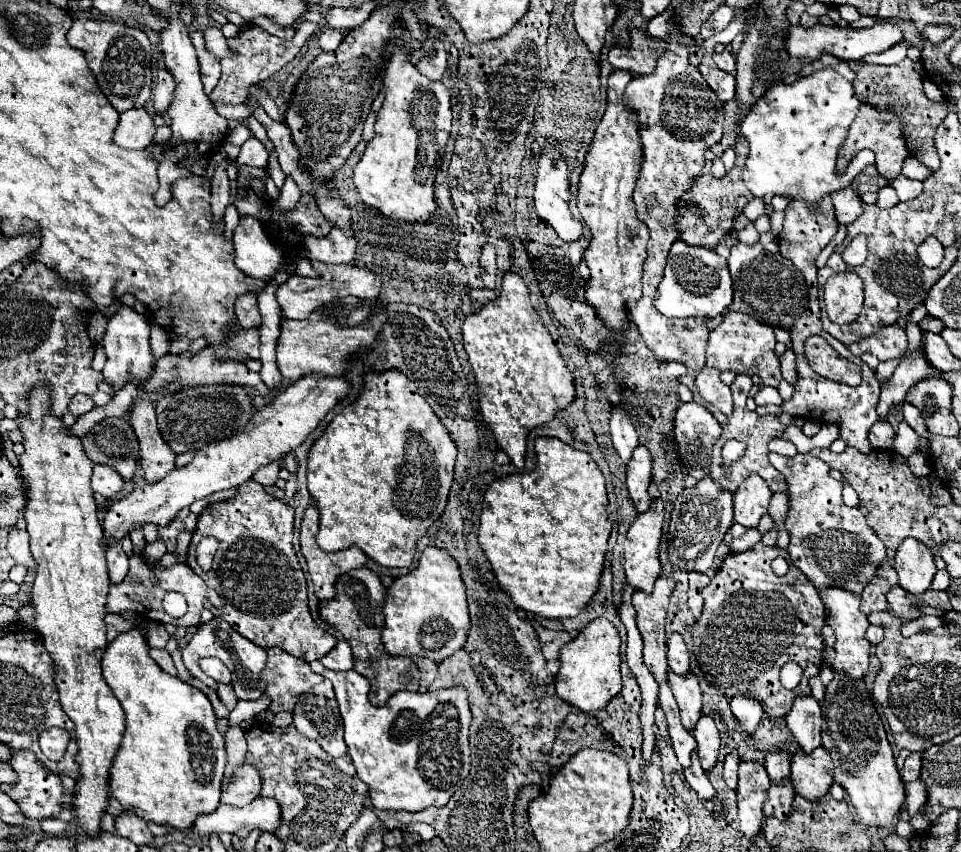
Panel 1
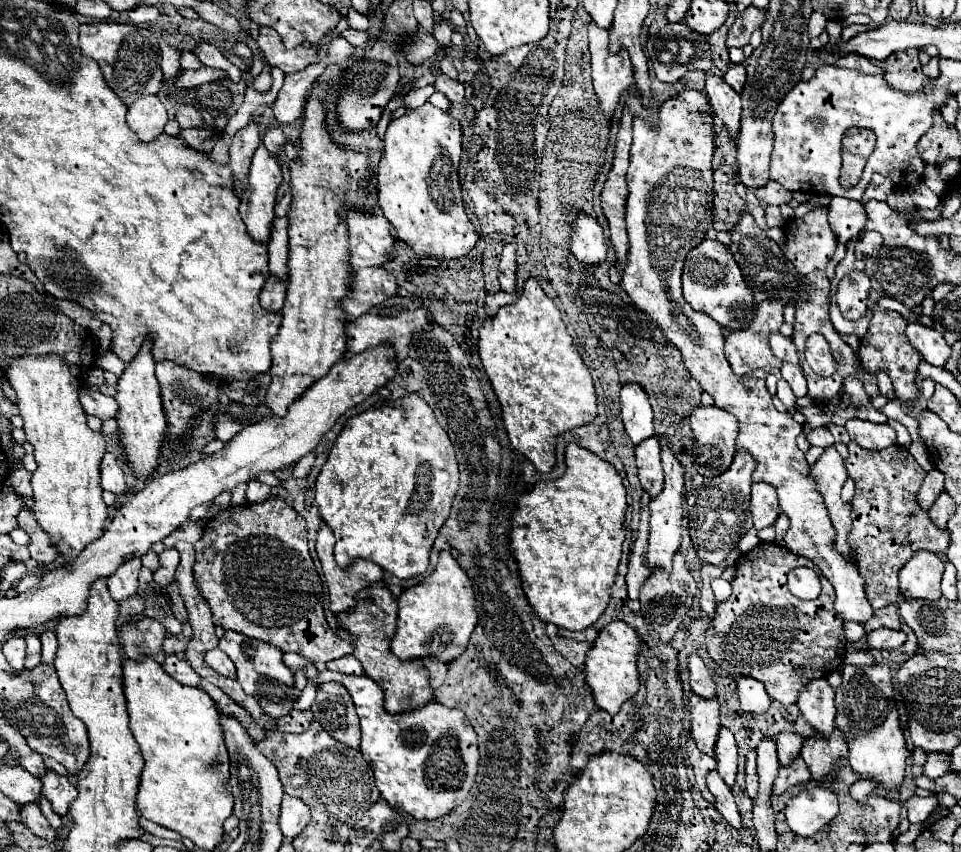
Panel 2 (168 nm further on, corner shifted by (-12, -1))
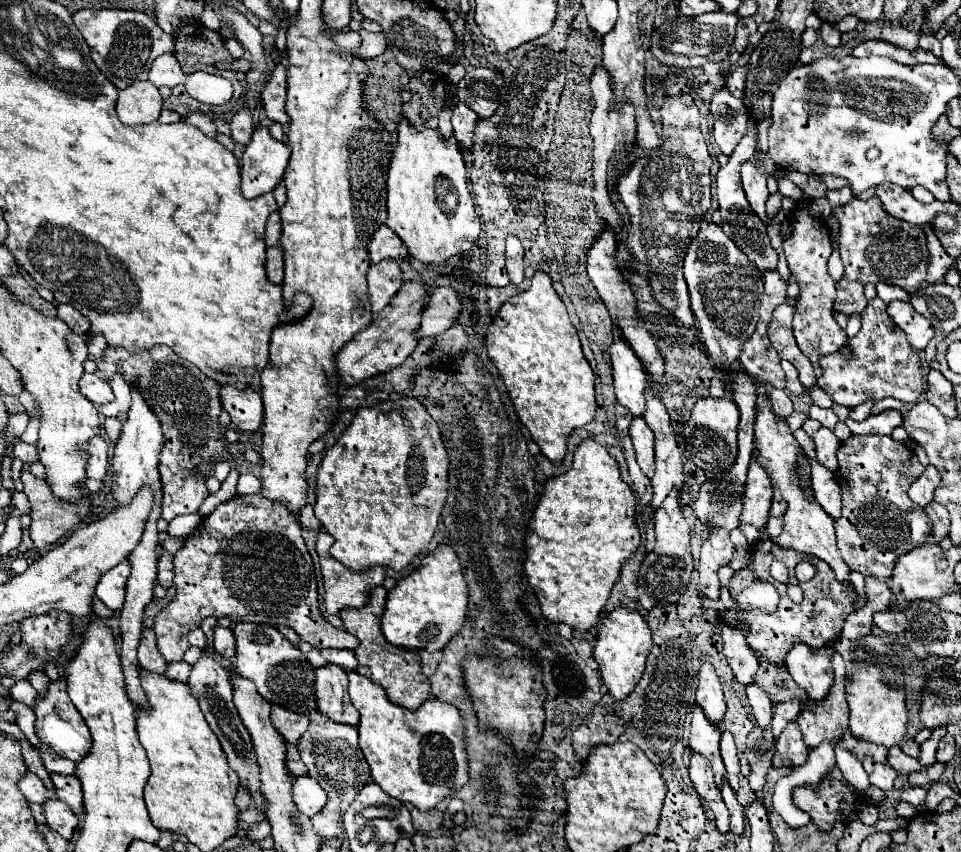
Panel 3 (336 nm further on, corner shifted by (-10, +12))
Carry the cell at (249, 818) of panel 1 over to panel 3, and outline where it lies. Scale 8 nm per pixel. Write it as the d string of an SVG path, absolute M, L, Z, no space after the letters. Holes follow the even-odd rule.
M301 776L301 778L295 778L295 784L293 784L293 800L303 814L315 816L325 806L327 792L317 784L317 780L309 776Z

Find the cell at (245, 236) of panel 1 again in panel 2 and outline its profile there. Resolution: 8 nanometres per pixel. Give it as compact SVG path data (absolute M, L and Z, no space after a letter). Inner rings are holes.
M261 143L253 155L253 161L251 161L251 167L249 167L249 179L247 179L247 189L245 193L241 195L241 207L239 207L239 213L241 213L241 219L245 221L247 225L247 233L257 241L257 243L269 243L269 237L271 237L271 225L273 225L273 219L275 219L275 213L273 213L273 207L275 207L275 193L277 193L277 187L281 183L281 167L279 167L279 161L267 151L267 147Z

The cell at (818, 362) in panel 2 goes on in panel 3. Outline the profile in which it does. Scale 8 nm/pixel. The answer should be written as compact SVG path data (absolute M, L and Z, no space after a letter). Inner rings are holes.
M881 298L867 302L863 316L863 326L857 336L847 340L851 358L843 360L841 352L821 358L823 374L819 378L819 388L831 396L831 400L845 408L855 408L867 400L881 400L893 396L901 402L915 404L923 392L923 372L919 352L909 344L905 332L893 324L887 314L887 304Z

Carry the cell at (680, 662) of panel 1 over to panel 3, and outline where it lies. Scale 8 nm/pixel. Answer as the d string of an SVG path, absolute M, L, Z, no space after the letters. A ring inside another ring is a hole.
M705 662L699 670L699 688L697 688L697 704L705 712L707 720L713 724L721 724L725 716L725 698L721 690L721 682L709 662Z

